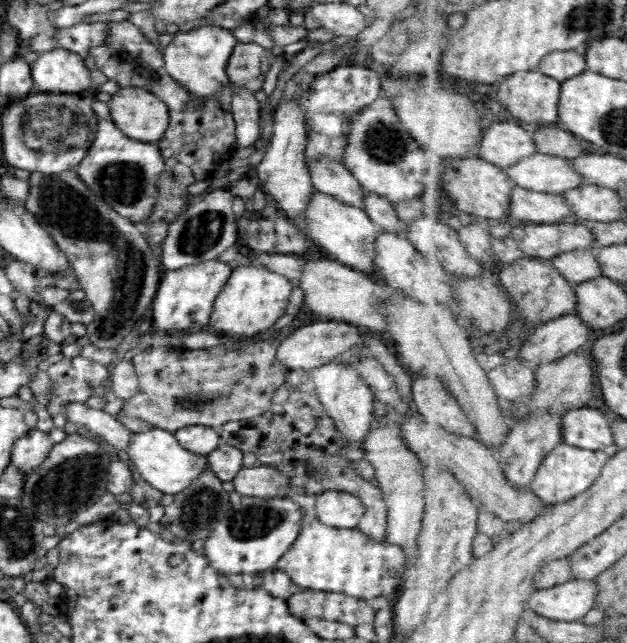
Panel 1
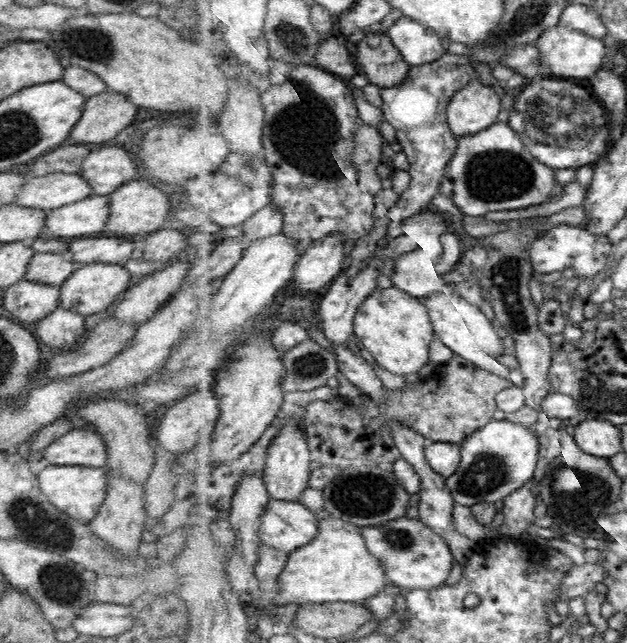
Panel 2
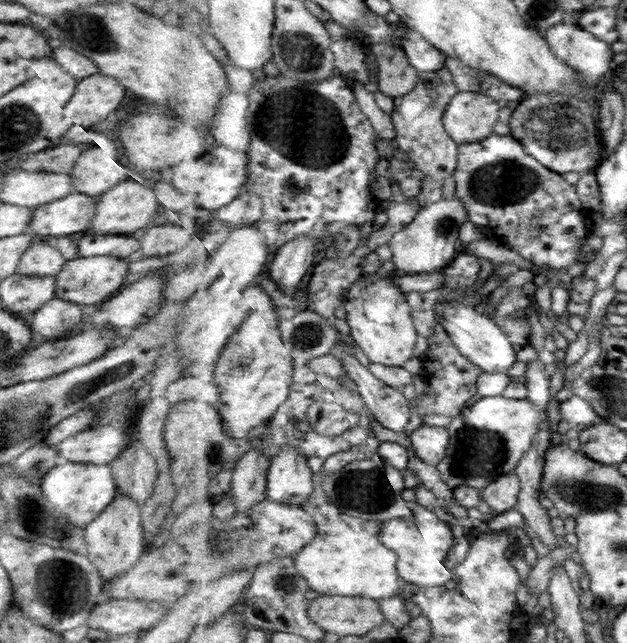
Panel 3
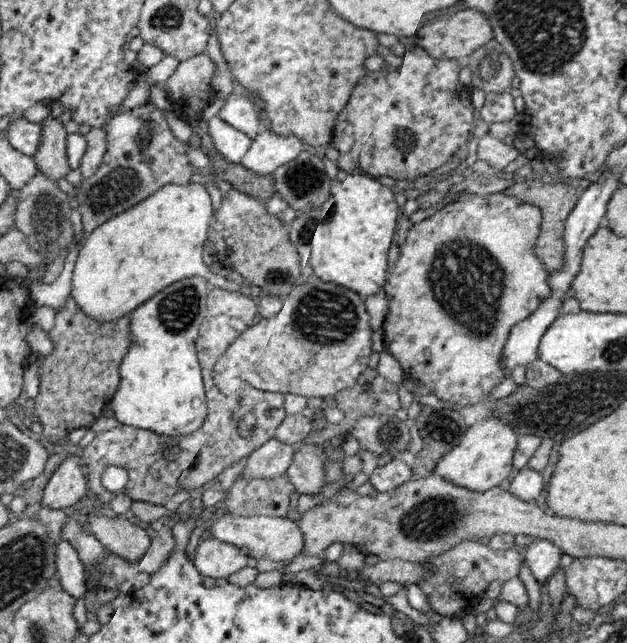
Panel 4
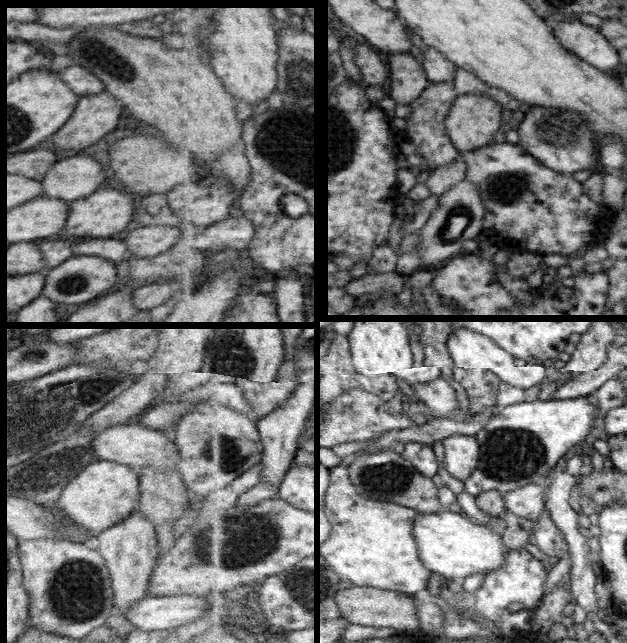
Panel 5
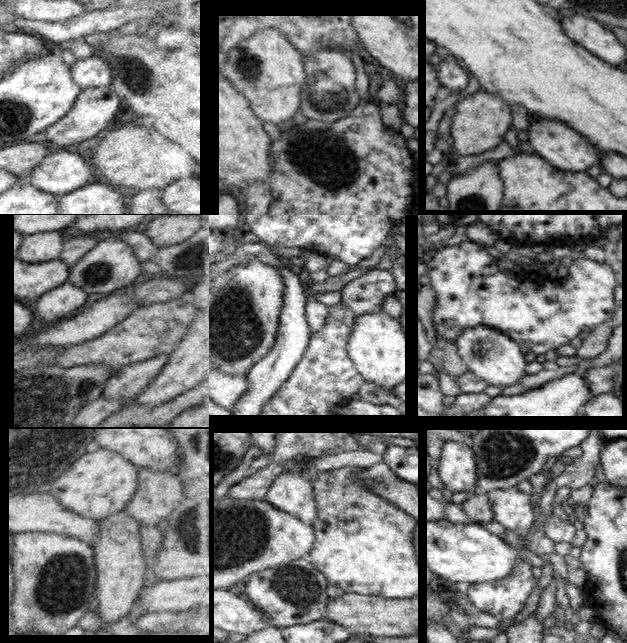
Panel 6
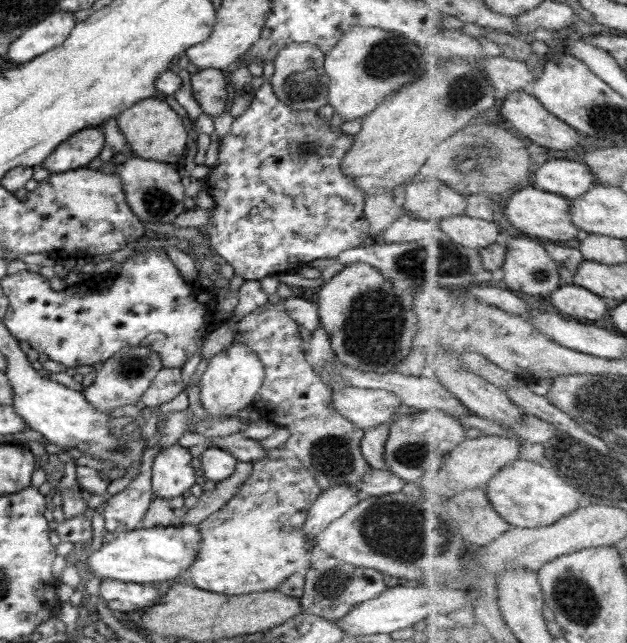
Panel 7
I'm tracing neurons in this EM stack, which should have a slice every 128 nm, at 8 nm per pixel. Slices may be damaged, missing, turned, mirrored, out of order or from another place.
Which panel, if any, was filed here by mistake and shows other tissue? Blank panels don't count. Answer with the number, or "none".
4

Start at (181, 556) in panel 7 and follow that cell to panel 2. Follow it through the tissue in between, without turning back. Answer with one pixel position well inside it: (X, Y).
(417, 558)

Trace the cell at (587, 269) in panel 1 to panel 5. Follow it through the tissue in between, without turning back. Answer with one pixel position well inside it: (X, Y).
(20, 259)

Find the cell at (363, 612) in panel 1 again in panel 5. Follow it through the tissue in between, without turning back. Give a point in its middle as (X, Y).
(379, 608)

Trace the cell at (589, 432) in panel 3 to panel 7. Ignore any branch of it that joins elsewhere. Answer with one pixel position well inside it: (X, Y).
(3, 468)

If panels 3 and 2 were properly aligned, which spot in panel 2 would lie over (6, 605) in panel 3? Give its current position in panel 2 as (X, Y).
(9, 609)

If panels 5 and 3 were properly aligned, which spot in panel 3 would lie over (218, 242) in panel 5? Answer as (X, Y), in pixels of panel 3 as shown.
(220, 225)

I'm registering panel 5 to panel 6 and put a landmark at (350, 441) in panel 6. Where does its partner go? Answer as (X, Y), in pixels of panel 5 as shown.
(366, 436)

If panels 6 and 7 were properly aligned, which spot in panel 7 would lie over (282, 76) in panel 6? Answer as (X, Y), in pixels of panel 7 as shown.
(354, 61)

